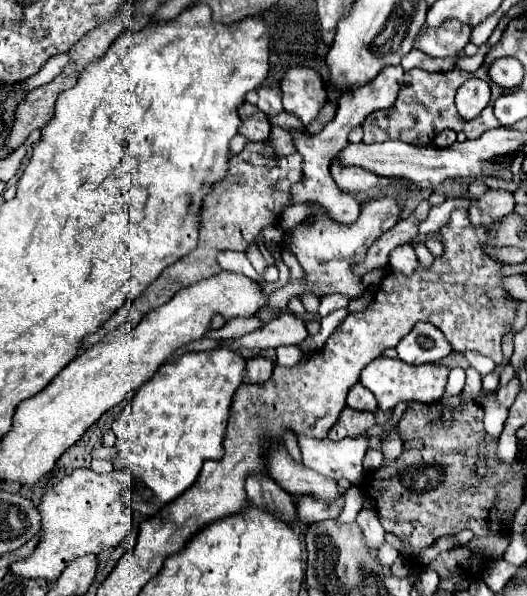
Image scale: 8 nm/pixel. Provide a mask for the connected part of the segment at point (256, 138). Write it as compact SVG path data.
M244 102L240 106L240 120L242 120L240 134L244 138L248 138L250 142L264 142L270 136L272 126L270 126L268 118L256 106Z

